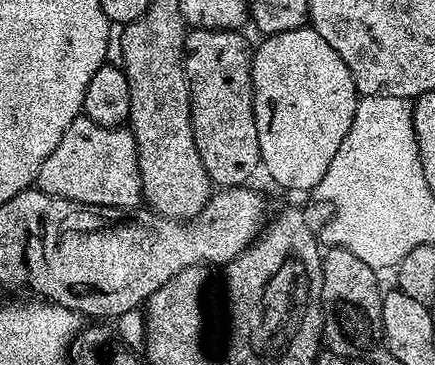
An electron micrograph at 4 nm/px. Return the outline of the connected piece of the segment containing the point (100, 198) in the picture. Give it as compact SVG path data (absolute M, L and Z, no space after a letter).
M86 114L77 115L40 165L36 187L55 199L71 199L89 207L137 208L143 198L134 134L125 126L96 125Z

